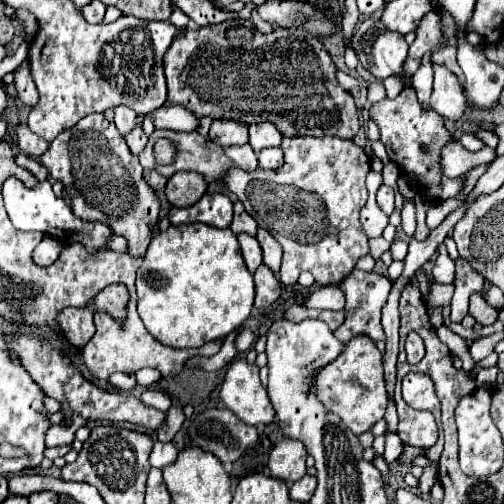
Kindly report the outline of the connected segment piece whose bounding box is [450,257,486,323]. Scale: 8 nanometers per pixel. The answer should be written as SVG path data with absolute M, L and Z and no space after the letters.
M456 259L456 277L454 277L454 295L452 295L452 313L450 319L454 323L460 323L464 315L468 315L468 301L470 295L482 293L484 289L484 277L466 263L466 259Z

